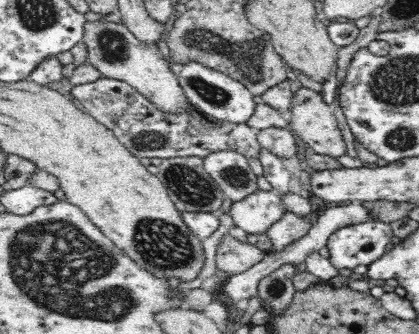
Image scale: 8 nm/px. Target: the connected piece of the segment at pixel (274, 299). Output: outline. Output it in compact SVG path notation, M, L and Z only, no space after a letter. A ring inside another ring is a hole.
M284 263L259 283L258 296L273 307L272 315L278 314L291 303L293 294L296 293L292 283L296 273L295 264Z

